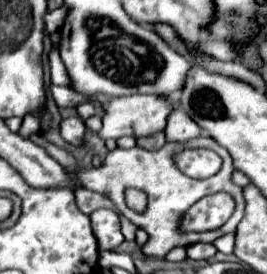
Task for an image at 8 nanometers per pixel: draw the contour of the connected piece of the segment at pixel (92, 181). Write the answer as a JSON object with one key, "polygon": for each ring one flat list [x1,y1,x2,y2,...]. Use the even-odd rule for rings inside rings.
{"polygon":[[33,134,31,140,33,140,35,144,39,144,39,146,43,146,43,148,45,148,59,164,63,164,65,168,77,170,77,176,79,176,79,180,81,180,81,184,83,184,85,188,89,188,89,190,93,190,93,192,109,192,109,198,115,202,117,210,119,210,123,216,127,216,135,226,143,228,143,230,149,234,149,240,141,246,141,252,143,252,147,258,165,258,167,252,171,252,171,250,177,248,177,246,187,248,187,246,191,246,191,244,195,244,195,242,215,242,217,238,235,232,237,224,239,224,241,218,243,218,245,200,243,200,243,190,231,182,231,170,233,170,231,154,229,154,223,146,219,146,213,138,201,136,201,138,195,138,195,140,191,140,191,142,185,142,185,146,181,146,181,144,177,144,177,142,167,142,161,150,143,150,143,148,139,148,139,146,135,146,135,148,131,148,131,150,115,148,115,150,111,150,111,152,107,154,103,166,99,166,99,168,89,168,89,170,79,170,77,164,75,164,75,158,73,158,69,152,57,148,57,146,53,146,53,144,49,144,47,140,43,140,41,134],[187,148,211,148,211,150,215,150,215,152,223,158,221,170,219,170,215,176,205,178,205,180,187,178,187,176,181,174,179,168,175,166,175,154,179,154,179,152,183,152,183,150,187,150],[125,184,147,194,147,208,145,208,145,212,135,212,135,210,131,210,131,208,125,204,125,194,123,194,123,192,125,192],[215,192,227,192,227,194,231,194,231,196,235,198,235,204,237,204,237,206,235,206,235,212,233,212,233,216,229,218,229,222,225,222,219,230,211,230,211,232,181,234,181,232,177,230,177,220,179,220,181,212,187,210,189,206,193,206,193,204,195,204,197,200,201,200,203,196,215,194]]}

